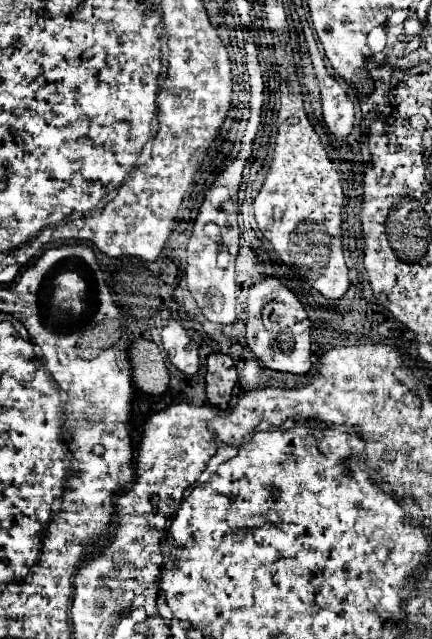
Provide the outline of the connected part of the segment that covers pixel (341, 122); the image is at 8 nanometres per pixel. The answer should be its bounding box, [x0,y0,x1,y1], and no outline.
[304,24,354,140]

